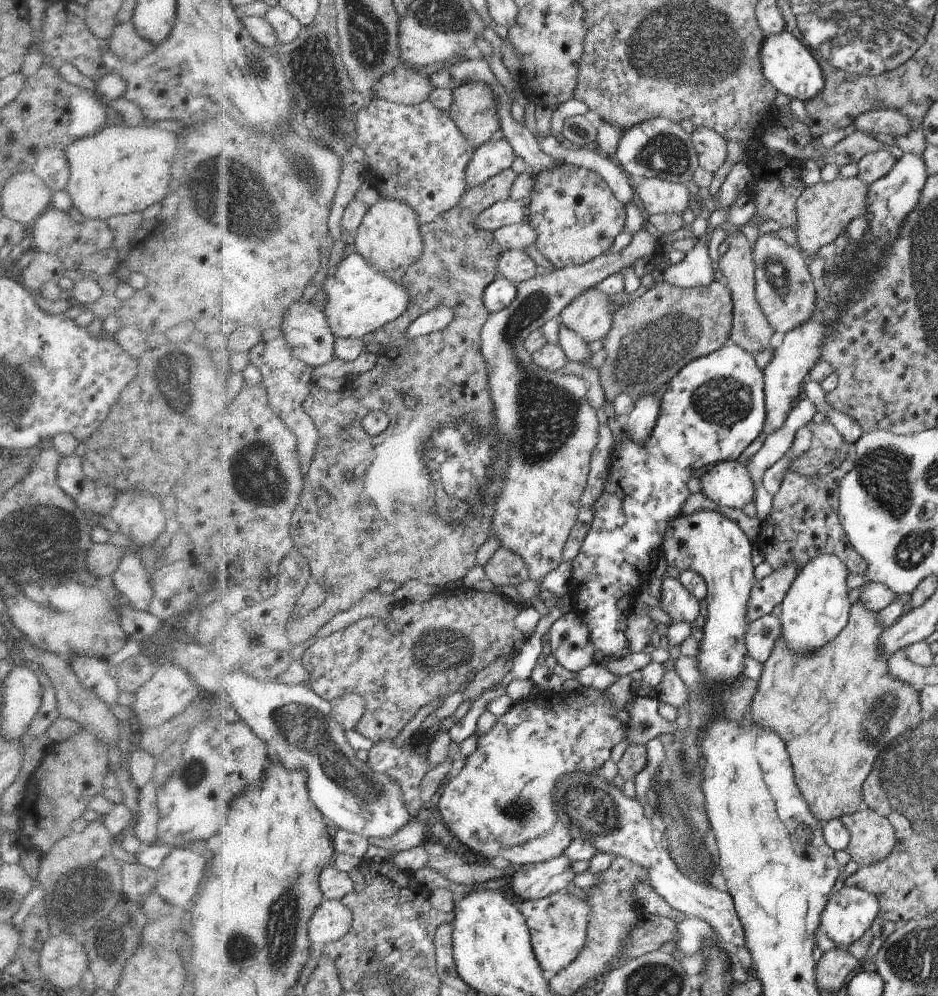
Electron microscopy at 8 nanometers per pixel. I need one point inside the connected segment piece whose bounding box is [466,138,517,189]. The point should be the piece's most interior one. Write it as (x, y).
(490, 159)

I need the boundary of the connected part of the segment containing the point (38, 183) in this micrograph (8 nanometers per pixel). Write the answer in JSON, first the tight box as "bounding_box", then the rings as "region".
{"bounding_box":[1,170,53,226],"region":[[[33,170],[10,176],[1,192],[1,210],[10,220],[31,226],[50,208],[53,192]]]}

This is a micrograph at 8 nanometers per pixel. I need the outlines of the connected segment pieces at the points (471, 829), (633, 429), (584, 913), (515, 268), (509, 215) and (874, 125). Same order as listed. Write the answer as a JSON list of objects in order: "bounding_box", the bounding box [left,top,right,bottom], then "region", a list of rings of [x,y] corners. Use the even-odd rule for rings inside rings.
[{"bounding_box":[439,688,627,868],"region":[[[581,688],[576,694],[572,693],[569,695],[538,691],[531,693],[528,699],[512,704],[511,708],[502,717],[497,718],[497,722],[490,728],[488,733],[480,734],[476,752],[465,759],[466,764],[462,772],[455,778],[452,777],[450,783],[446,786],[447,789],[442,795],[439,808],[452,834],[457,836],[464,846],[472,850],[472,852],[475,852],[484,862],[511,864],[516,868],[542,863],[542,860],[550,861],[551,859],[560,857],[565,853],[565,850],[570,844],[572,844],[575,836],[578,839],[591,840],[590,834],[584,834],[581,828],[579,830],[573,830],[569,818],[563,816],[558,809],[558,803],[555,802],[555,790],[557,789],[557,783],[567,775],[600,772],[608,760],[615,758],[624,742],[626,742],[625,737],[627,736],[626,724],[621,722],[620,718],[617,718],[619,711],[604,691],[592,688]],[[518,844],[522,844],[524,850],[514,850],[514,846],[518,846]]]},{"bounding_box":[622,393,660,445],"region":[[[647,393],[634,402],[634,409],[622,423],[623,430],[626,430],[633,442],[641,445],[647,442],[657,424],[660,413],[659,399],[659,395]]]},{"bounding_box":[519,890,592,979],"region":[[[560,890],[542,899],[522,901],[519,910],[522,910],[522,915],[525,916],[534,955],[547,979],[566,969],[585,949],[586,926],[589,926],[592,914],[592,906],[588,900],[576,898],[566,890]]]},{"bounding_box":[498,250,536,284],"region":[[[505,250],[498,258],[498,276],[518,284],[536,275],[536,266],[534,260],[523,250]]]},{"bounding_box":[474,199,526,232],"region":[[[508,199],[490,205],[486,210],[483,210],[476,216],[474,226],[478,230],[494,232],[496,229],[501,229],[502,226],[522,223],[524,216],[526,216],[524,201]]]},{"bounding_box":[855,108,914,137],"region":[[[873,108],[858,116],[855,124],[858,130],[864,133],[878,132],[890,134],[892,137],[908,135],[914,130],[912,122],[902,112],[892,108]]]}]

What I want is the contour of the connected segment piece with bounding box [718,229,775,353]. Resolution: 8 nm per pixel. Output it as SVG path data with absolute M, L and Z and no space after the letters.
M739 229L728 234L726 242L729 247L722 256L720 255L718 266L733 296L732 330L730 330L729 342L737 343L743 350L748 350L750 353L760 352L767 347L772 348L770 339L775 332L769 326L755 298L755 261L750 243Z

